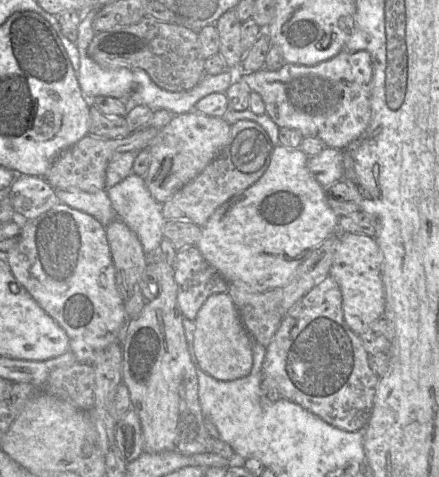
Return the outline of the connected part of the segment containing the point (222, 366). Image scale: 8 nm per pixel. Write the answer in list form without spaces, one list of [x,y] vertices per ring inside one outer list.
[[[228,292],[210,295],[199,309],[194,323],[194,351],[206,374],[217,380],[232,381],[250,373],[253,365],[252,339]]]

